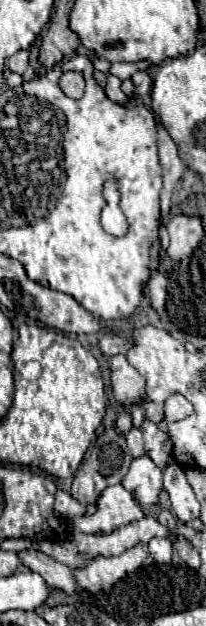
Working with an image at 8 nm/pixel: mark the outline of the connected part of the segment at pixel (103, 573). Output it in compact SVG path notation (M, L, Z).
M137 544L119 556L95 558L91 562L91 566L73 570L73 574L77 578L77 584L83 590L87 590L91 594L99 594L99 592L113 588L129 572L137 570L145 558L147 558L147 550L141 544Z

